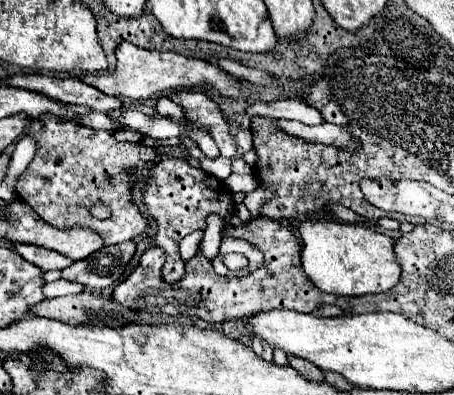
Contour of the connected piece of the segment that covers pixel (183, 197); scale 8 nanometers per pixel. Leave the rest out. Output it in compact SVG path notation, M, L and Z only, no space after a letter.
M163 158L155 164L153 176L149 178L149 184L143 192L143 202L149 216L157 222L157 234L151 246L161 246L165 250L167 260L163 266L163 280L169 284L185 276L185 262L179 254L179 242L195 230L205 230L207 214L219 214L221 218L229 218L231 214L235 214L233 194L227 184L179 158Z

